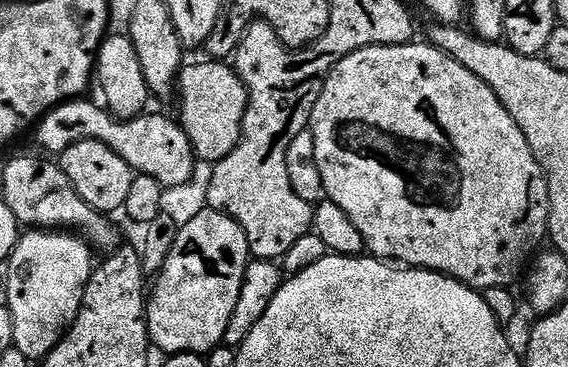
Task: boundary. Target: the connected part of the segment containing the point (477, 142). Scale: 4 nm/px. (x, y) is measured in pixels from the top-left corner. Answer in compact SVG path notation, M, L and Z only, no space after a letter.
M417 42L375 43L370 47L361 47L338 59L332 71L326 75L311 116L313 159L317 162L317 175L325 190L324 198L339 205L339 209L351 217L355 229L359 229L365 239L366 248L382 261L396 261L401 265L442 271L468 287L478 289L512 284L513 274L520 269L521 262L530 258L529 250L539 246L541 238L544 240L549 230L549 190L545 174L535 153L531 153L531 145L527 145L527 137L523 137L523 129L515 125L515 117L503 109L493 90L482 79L475 77L471 69L459 65L459 61L432 43Z

